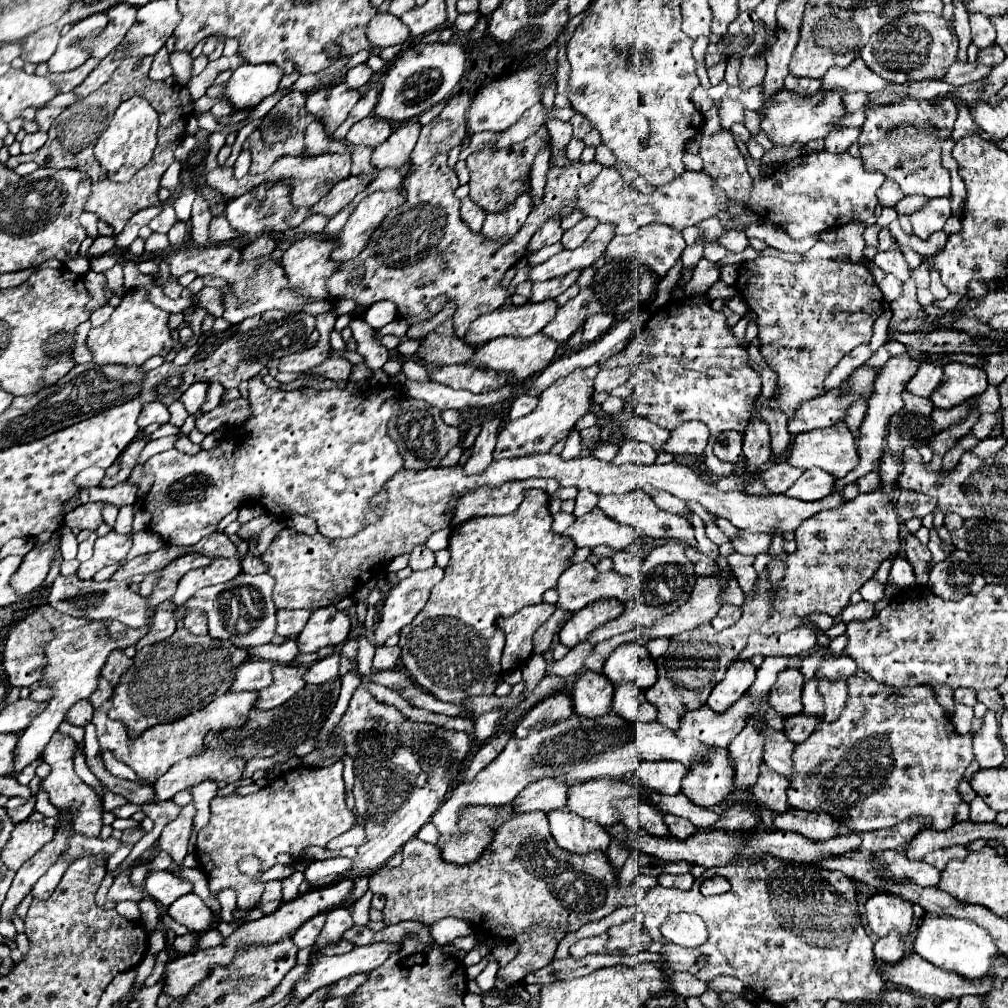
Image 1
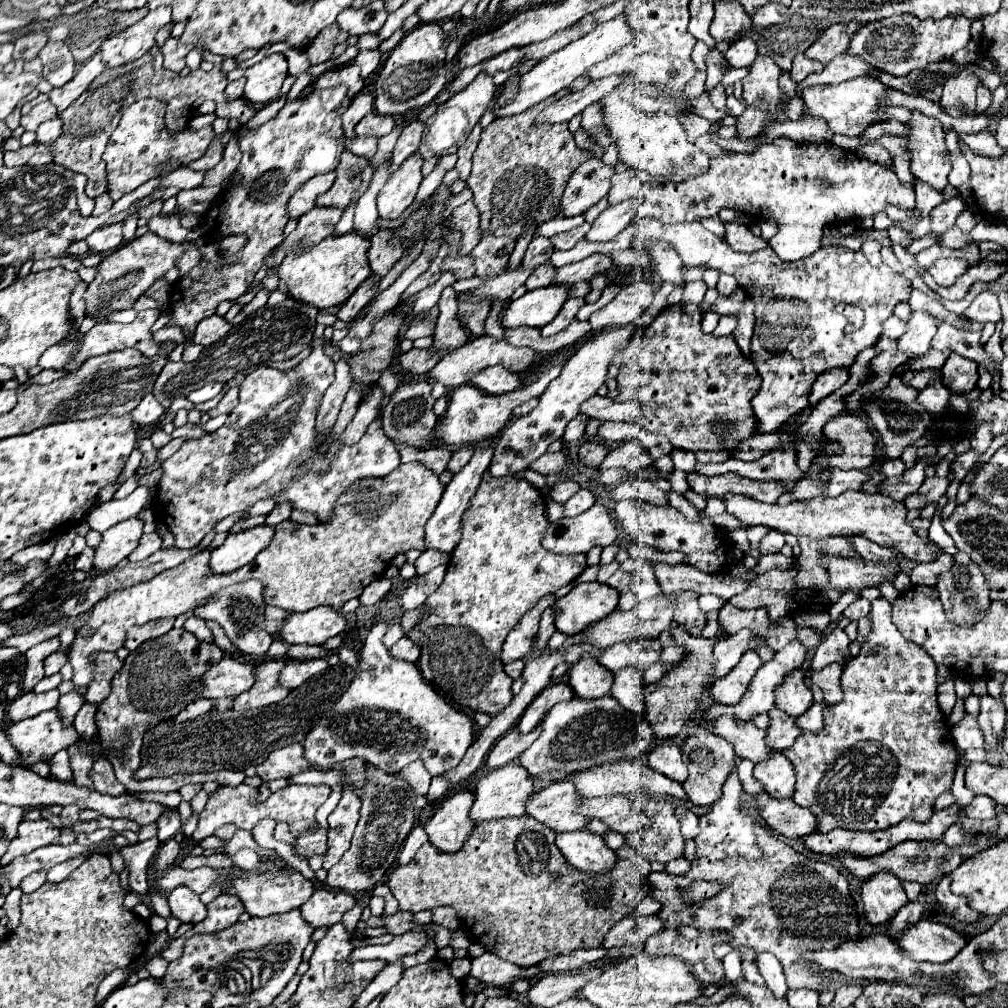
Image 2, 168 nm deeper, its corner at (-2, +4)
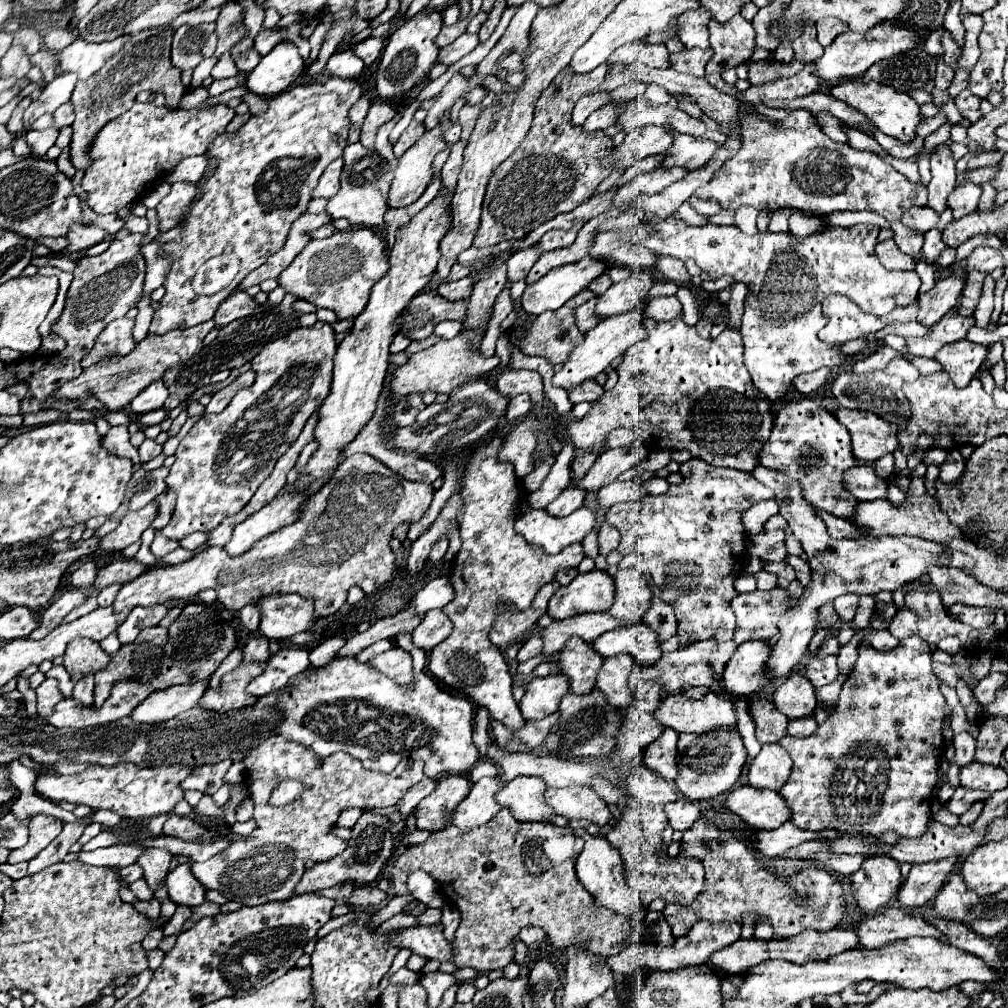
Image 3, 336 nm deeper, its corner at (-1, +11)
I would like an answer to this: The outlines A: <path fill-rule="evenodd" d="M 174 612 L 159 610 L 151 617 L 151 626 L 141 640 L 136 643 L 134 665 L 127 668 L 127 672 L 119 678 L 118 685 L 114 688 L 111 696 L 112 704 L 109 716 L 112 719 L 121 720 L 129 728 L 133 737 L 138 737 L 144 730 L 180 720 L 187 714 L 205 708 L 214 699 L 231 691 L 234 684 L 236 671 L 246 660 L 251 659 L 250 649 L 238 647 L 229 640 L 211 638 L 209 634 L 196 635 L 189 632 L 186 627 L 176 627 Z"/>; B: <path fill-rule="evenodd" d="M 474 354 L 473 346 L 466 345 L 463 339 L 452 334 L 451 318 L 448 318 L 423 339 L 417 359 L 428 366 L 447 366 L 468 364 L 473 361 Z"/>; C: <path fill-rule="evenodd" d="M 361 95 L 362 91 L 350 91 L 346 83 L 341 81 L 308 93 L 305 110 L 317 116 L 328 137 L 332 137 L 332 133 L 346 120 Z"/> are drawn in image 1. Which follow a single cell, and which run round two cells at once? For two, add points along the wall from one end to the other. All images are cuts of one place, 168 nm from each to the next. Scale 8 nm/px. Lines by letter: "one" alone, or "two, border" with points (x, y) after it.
A: two, border (177, 629), (160, 641), (152, 642), (136, 651)
B: one
C: one

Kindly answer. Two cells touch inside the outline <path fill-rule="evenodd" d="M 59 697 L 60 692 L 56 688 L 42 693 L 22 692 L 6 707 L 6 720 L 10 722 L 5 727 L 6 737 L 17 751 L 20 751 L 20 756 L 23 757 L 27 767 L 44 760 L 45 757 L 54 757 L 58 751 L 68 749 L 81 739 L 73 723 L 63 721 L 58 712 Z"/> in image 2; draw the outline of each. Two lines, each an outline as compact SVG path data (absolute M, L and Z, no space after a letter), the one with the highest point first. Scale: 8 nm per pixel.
M53 688L42 693L29 691L21 693L6 707L6 720L10 723L21 722L27 718L35 718L41 712L57 709L60 692Z
M57 709L41 712L35 718L8 723L5 734L20 751L27 767L45 757L54 757L58 751L68 749L81 739L73 723L63 721Z

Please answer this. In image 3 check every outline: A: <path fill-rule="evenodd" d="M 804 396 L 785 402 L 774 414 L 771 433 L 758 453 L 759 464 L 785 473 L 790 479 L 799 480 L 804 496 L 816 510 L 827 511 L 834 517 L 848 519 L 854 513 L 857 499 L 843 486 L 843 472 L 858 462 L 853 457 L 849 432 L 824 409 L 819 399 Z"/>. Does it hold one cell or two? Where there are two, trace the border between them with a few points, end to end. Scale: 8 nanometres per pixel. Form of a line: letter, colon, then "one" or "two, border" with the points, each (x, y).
A: one

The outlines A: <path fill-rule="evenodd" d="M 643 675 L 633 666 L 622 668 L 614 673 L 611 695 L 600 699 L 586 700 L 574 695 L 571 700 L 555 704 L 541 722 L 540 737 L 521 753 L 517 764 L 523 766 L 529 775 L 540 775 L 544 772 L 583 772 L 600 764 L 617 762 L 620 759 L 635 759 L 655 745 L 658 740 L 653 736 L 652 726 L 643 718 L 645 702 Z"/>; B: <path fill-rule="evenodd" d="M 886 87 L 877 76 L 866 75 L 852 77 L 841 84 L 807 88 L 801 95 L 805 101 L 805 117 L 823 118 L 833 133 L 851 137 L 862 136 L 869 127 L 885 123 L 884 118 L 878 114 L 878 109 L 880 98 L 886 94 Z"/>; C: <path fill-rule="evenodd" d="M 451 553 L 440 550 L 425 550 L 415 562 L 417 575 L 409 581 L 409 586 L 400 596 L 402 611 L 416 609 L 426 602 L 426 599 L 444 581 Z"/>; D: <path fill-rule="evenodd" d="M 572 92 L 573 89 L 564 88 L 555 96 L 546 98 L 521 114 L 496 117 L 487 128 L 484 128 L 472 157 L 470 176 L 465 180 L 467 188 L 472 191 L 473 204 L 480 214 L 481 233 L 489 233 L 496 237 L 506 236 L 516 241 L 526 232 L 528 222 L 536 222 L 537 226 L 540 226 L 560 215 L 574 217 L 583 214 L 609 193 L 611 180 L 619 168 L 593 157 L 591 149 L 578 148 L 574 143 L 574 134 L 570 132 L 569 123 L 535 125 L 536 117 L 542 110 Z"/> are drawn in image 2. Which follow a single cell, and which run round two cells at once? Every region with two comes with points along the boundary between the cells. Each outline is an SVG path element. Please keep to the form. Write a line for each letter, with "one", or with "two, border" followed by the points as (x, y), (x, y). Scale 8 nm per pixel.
A: two, border (611, 694), (623, 707), (642, 716)
B: one
C: two, border (446, 565), (438, 565), (426, 573), (417, 575)
D: two, border (592, 157), (588, 157), (567, 180), (560, 198), (561, 214)

